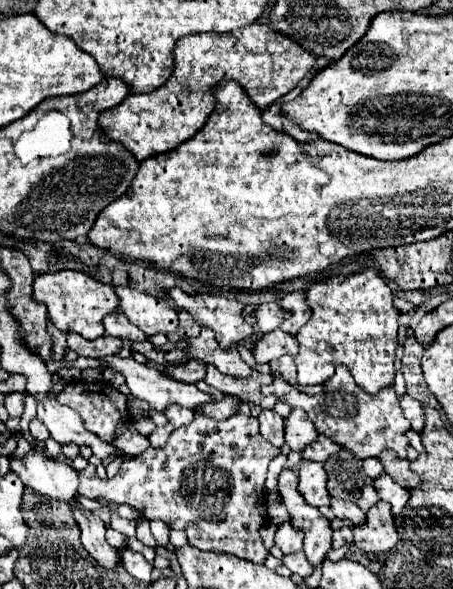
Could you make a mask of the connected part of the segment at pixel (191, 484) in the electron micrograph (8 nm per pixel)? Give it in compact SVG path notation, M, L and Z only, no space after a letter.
M195 410L193 422L187 426L175 428L163 448L147 448L143 454L135 456L129 462L123 462L117 476L111 480L99 480L95 468L89 464L79 472L79 494L83 496L101 496L109 502L129 504L137 512L145 512L149 520L163 520L173 530L183 530L189 542L199 550L211 552L231 552L237 558L265 564L269 550L263 546L259 528L267 524L267 506L263 496L263 484L267 476L269 462L281 454L281 448L271 446L259 434L259 422L253 416L233 414L231 418L217 422L207 418L203 412Z

